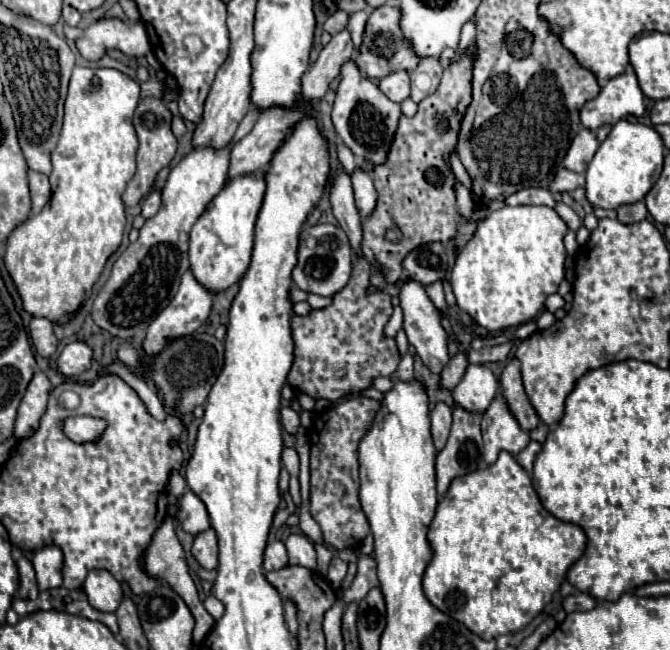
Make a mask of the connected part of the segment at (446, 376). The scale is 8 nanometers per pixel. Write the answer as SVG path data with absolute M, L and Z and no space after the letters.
M461 353L455 355L455 357L445 365L445 369L441 371L441 387L453 391L455 385L461 381L463 373L465 373L465 367L467 367L467 357L461 355Z

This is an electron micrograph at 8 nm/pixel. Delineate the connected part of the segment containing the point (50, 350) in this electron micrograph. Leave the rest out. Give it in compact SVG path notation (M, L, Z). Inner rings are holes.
M31 319L29 337L39 357L49 359L57 351L57 339L53 335L53 323L49 319Z

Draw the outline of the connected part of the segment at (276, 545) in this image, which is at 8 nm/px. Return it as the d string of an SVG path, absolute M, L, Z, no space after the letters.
M273 541L267 545L265 555L263 555L263 569L265 571L275 571L287 565L287 549L281 541Z

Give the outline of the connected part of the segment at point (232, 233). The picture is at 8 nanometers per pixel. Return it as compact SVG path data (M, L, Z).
M263 173L237 177L219 191L219 195L207 207L207 211L193 225L189 241L191 273L197 279L197 283L201 283L207 291L221 293L231 285L239 283L243 273L247 271L253 253L253 229L263 203L263 195Z

